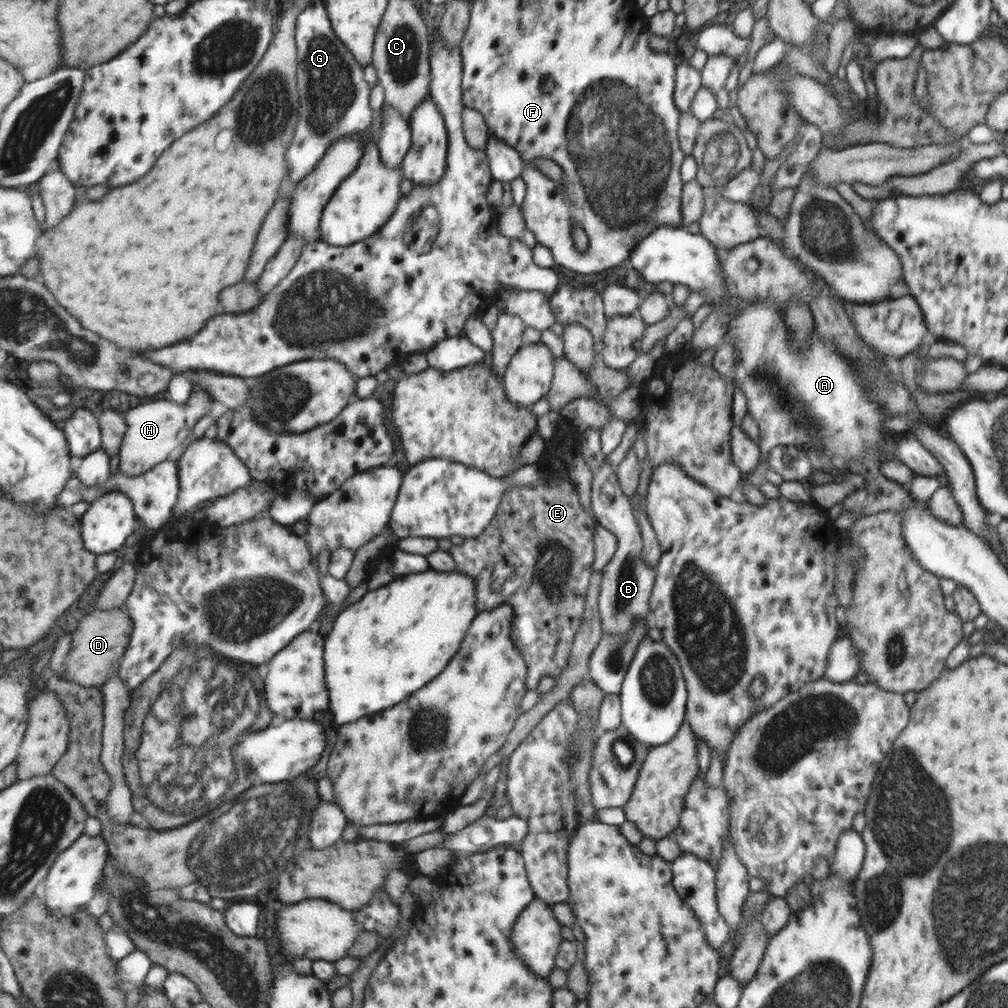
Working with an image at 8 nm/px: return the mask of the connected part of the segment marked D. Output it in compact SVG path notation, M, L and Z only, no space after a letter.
M125 606L109 611L86 612L71 635L71 648L63 664L66 680L81 686L101 688L125 659L134 632L133 625L134 620Z

